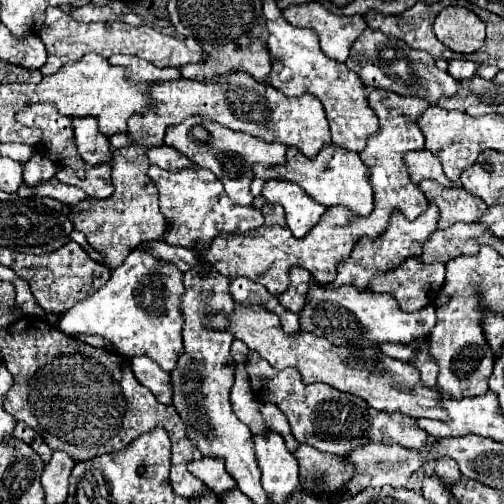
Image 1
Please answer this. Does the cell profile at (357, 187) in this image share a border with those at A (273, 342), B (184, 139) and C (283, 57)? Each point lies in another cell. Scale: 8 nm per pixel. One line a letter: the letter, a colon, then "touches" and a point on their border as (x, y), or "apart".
A: apart
B: touches (268, 168)
C: touches (345, 149)

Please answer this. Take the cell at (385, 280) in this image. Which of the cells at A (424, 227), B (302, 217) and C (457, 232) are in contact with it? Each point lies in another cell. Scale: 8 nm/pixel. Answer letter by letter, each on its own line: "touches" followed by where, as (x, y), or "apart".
A: touches (392, 270)
B: apart
C: touches (430, 263)

